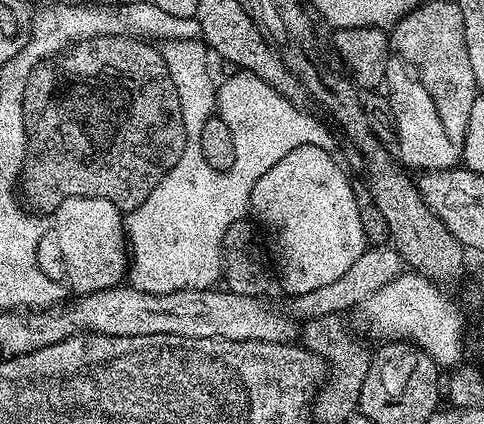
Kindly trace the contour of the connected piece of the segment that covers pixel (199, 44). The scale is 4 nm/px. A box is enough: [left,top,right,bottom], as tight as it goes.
[160,40,222,156]

